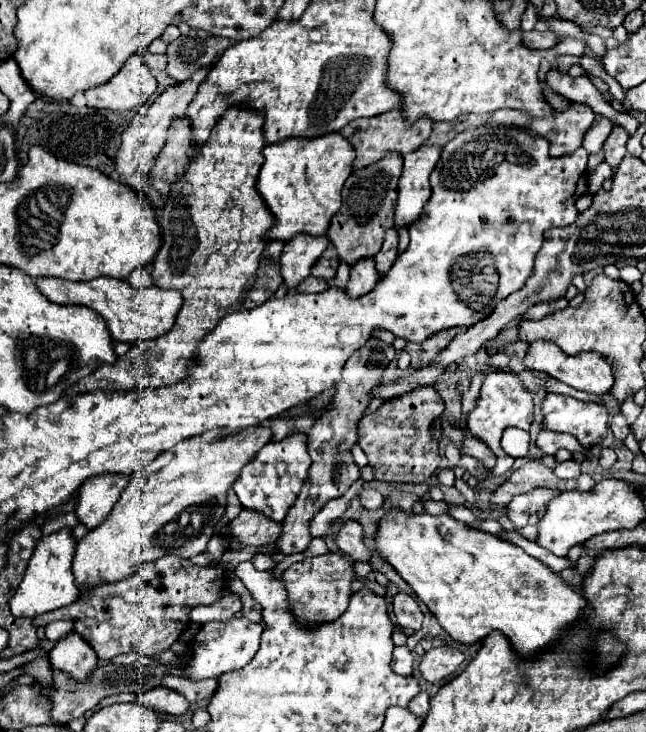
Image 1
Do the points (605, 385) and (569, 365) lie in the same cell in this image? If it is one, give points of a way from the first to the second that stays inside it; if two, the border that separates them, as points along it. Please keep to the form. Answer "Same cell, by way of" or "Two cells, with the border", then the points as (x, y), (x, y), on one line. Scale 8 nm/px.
Same cell, by way of (587, 374)

